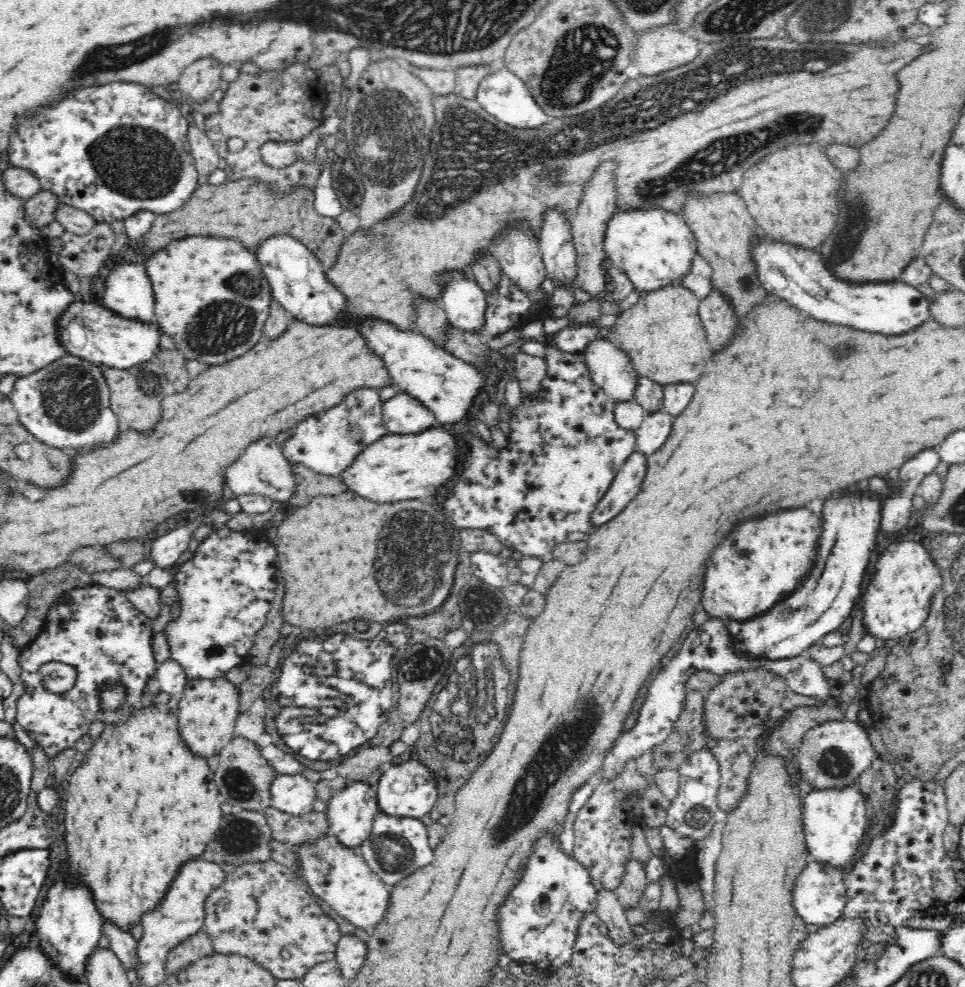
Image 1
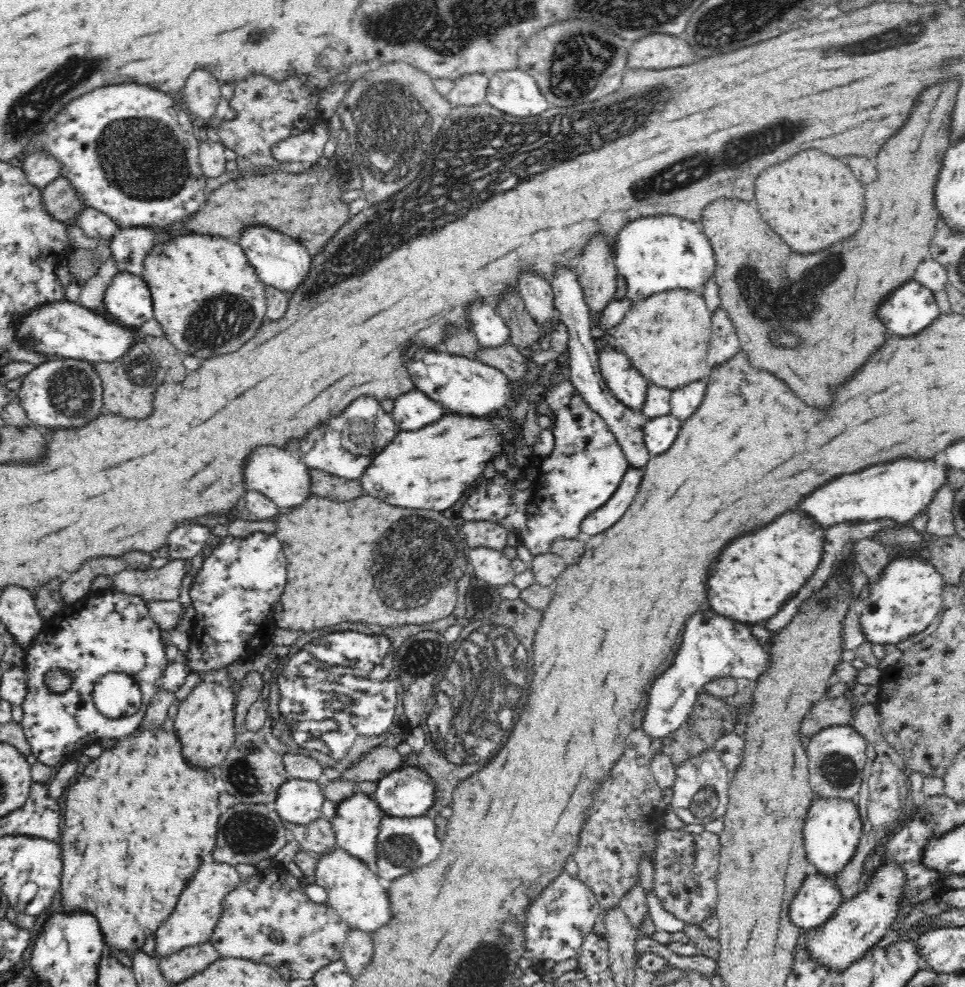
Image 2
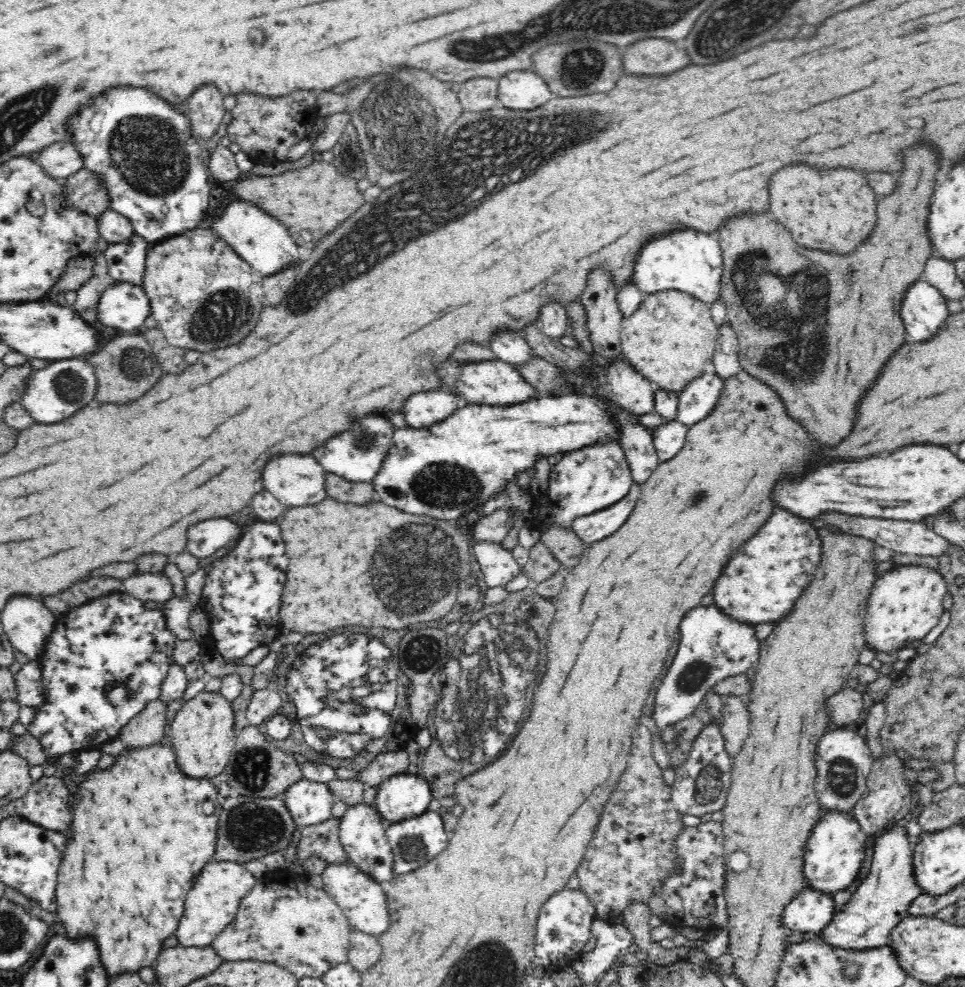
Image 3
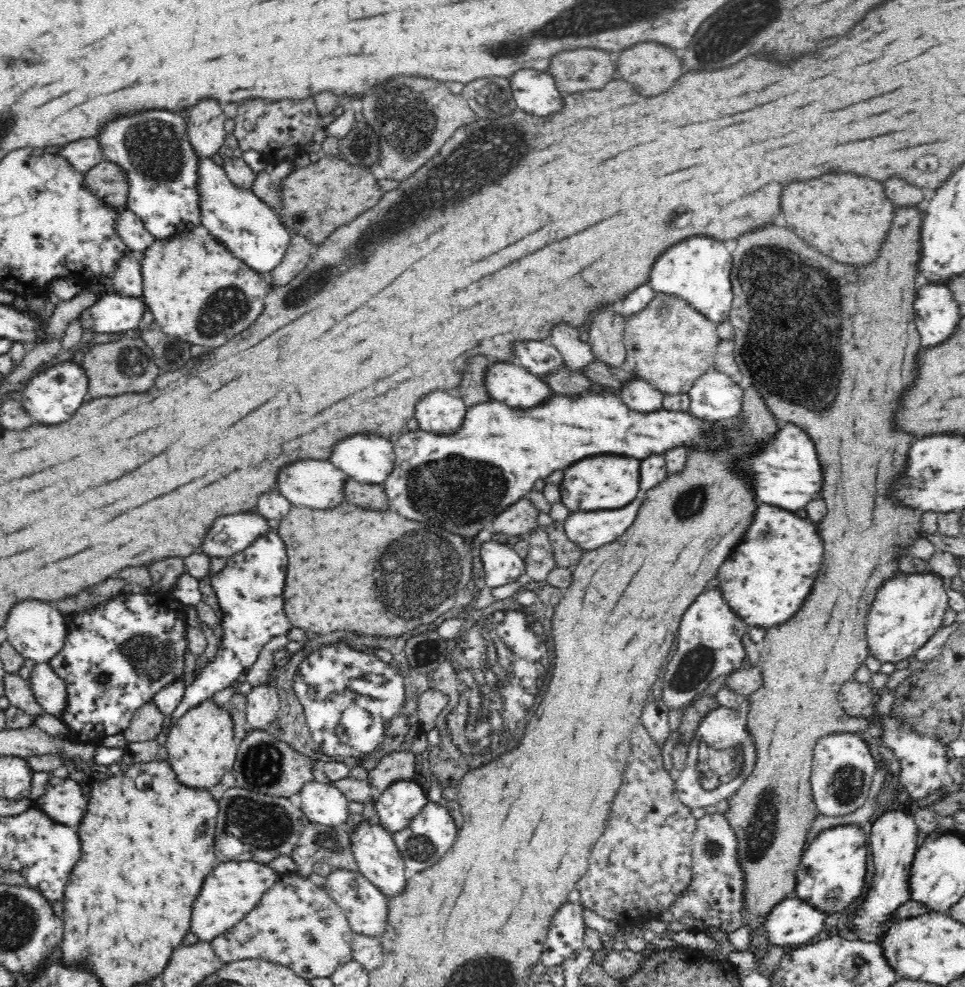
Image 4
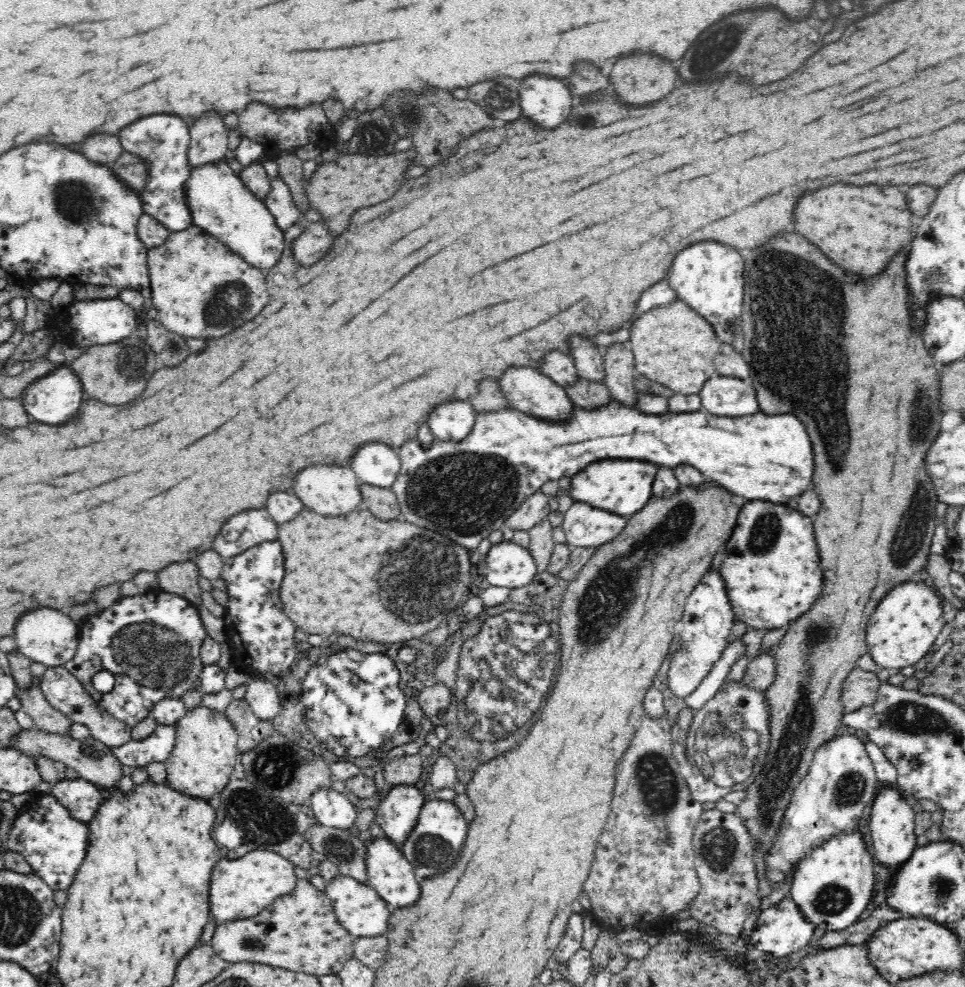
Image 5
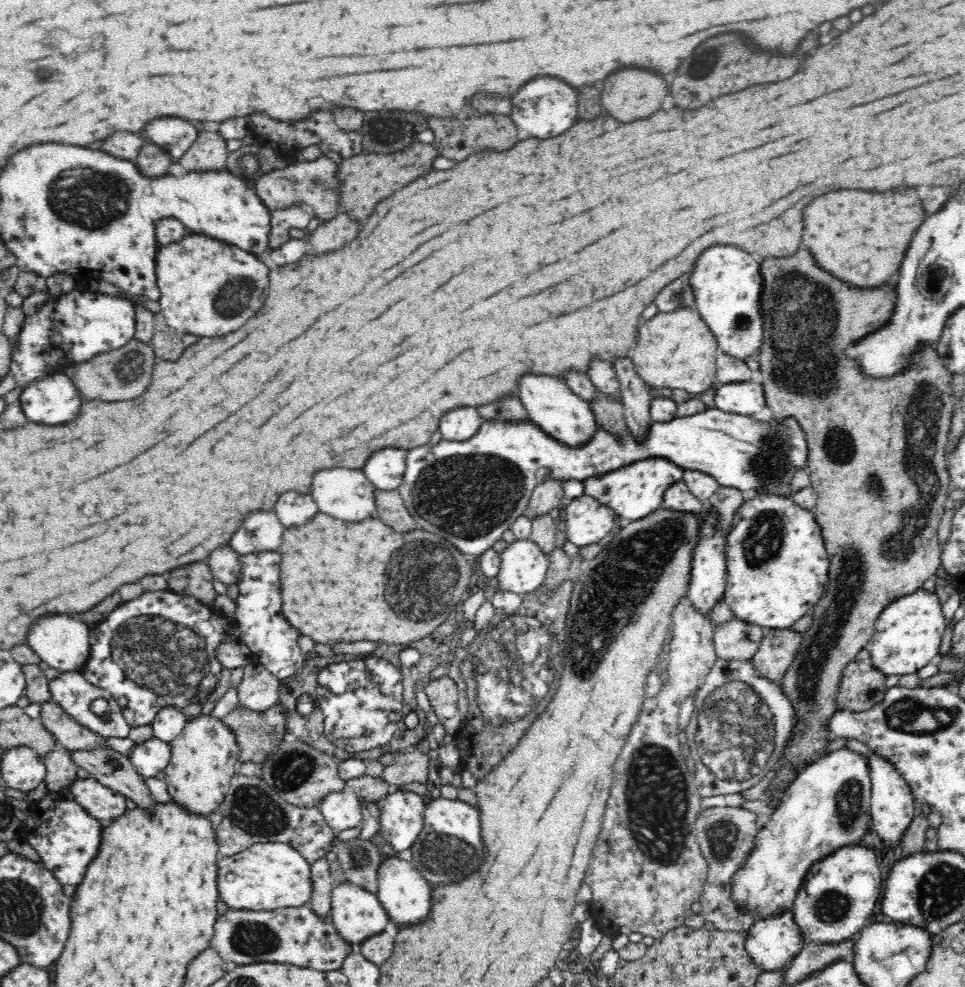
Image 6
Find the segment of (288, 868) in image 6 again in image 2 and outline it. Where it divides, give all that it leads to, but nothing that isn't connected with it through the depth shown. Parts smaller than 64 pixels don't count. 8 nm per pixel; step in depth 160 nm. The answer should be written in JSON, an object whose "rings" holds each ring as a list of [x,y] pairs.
{"rings":[[[202,862],[200,870],[190,878],[186,888],[182,890],[172,916],[164,924],[160,924],[160,928],[154,936],[155,958],[157,960],[164,959],[175,954],[181,948],[208,942],[212,928],[219,921],[226,896],[240,886],[241,880],[236,869],[230,864]]]}

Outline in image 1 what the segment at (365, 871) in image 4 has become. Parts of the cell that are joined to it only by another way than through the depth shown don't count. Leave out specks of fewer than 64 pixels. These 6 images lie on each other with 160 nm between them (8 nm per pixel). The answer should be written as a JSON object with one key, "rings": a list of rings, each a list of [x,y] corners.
{"rings":[[[366,781],[349,782],[344,788],[334,791],[326,802],[328,835],[336,836],[340,843],[348,849],[356,851],[357,848],[360,848],[360,844],[371,836],[375,816],[381,812],[377,801],[376,787]]]}

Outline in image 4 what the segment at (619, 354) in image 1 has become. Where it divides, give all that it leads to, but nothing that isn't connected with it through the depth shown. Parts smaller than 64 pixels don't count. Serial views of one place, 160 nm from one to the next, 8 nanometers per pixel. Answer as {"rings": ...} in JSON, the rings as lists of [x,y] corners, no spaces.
{"rings":[[[638,377],[616,393],[632,411],[650,413],[663,409],[663,392]]]}

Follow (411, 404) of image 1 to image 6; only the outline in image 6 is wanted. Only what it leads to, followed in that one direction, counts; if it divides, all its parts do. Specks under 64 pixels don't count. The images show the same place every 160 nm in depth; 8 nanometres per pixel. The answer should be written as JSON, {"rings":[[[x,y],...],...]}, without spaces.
{"rings":[[[454,408],[440,418],[440,432],[446,440],[466,440],[474,436],[482,422],[476,408]]]}

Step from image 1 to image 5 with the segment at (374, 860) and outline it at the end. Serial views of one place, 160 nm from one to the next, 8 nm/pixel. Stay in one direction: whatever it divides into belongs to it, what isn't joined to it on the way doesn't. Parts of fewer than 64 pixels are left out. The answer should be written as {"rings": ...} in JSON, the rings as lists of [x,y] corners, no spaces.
{"rings":[[[436,798],[423,804],[416,828],[412,830],[408,840],[400,847],[404,857],[414,867],[418,884],[424,878],[448,870],[458,860],[458,854],[466,840],[466,832],[468,832],[468,822],[453,801]]]}

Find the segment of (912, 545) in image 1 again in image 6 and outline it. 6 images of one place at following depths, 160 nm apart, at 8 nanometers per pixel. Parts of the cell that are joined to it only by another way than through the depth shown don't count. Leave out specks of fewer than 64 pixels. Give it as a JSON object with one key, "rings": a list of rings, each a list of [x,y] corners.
{"rings":[[[922,587],[894,600],[888,604],[888,608],[884,608],[884,612],[880,612],[880,618],[876,620],[875,635],[866,646],[872,665],[886,676],[918,672],[938,654],[946,621],[936,593]]]}

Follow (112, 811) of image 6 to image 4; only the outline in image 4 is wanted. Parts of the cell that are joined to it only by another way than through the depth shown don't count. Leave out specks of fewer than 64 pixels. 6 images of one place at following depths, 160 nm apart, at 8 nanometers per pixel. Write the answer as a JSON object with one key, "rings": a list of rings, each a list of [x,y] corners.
{"rings":[[[51,775],[44,794],[33,802],[33,806],[46,812],[56,823],[76,827],[82,822],[87,802],[79,780]]]}

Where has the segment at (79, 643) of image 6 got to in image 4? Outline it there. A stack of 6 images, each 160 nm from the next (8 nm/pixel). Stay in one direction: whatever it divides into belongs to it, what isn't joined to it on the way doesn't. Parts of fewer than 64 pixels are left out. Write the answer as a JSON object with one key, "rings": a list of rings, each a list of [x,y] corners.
{"rings":[[[24,600],[12,606],[12,612],[6,620],[6,630],[8,641],[25,659],[30,658],[36,663],[48,663],[63,647],[68,627],[65,616],[50,604],[38,600]]]}

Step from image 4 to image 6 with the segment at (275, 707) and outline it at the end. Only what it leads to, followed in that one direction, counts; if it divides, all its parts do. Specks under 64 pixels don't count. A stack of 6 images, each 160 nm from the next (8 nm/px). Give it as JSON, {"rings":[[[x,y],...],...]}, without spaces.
{"rings":[[[256,662],[247,664],[243,671],[242,682],[236,688],[238,705],[264,712],[278,704],[282,680]]]}

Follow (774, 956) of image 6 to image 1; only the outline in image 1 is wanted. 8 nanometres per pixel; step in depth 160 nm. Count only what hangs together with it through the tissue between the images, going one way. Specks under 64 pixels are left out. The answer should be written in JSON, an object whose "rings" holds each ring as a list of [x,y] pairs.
{"rings":[[[817,861],[810,862],[798,875],[793,890],[793,907],[796,909],[796,914],[804,919],[809,927],[818,928],[833,923],[840,918],[846,904],[846,886],[842,867],[836,868]]]}

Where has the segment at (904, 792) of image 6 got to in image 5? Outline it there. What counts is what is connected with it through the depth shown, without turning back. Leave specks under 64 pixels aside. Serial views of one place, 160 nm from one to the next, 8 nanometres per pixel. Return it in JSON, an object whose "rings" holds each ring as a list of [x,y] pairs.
{"rings":[[[878,784],[869,818],[874,856],[882,866],[888,866],[892,876],[912,857],[916,849],[915,812],[895,786]]]}

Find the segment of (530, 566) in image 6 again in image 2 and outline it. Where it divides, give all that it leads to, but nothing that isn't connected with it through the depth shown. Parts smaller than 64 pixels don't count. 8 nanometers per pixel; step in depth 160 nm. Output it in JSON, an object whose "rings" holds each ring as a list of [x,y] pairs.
{"rings":[[[480,547],[471,549],[467,555],[471,571],[477,578],[487,582],[492,589],[513,582],[516,574],[512,561],[502,551]]]}

